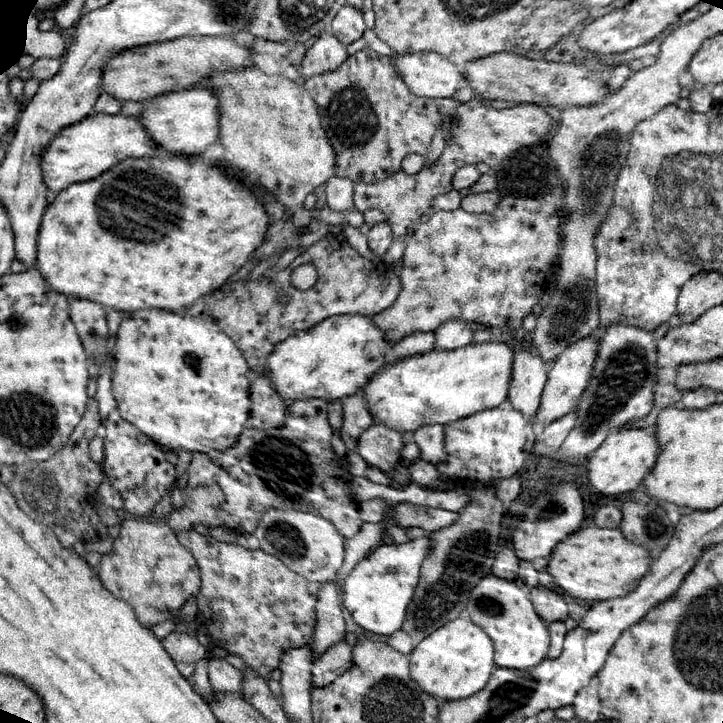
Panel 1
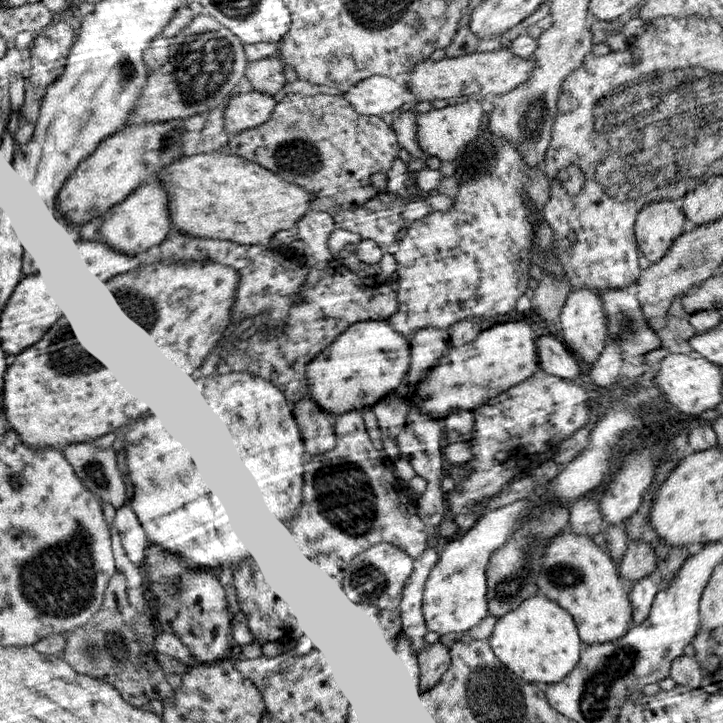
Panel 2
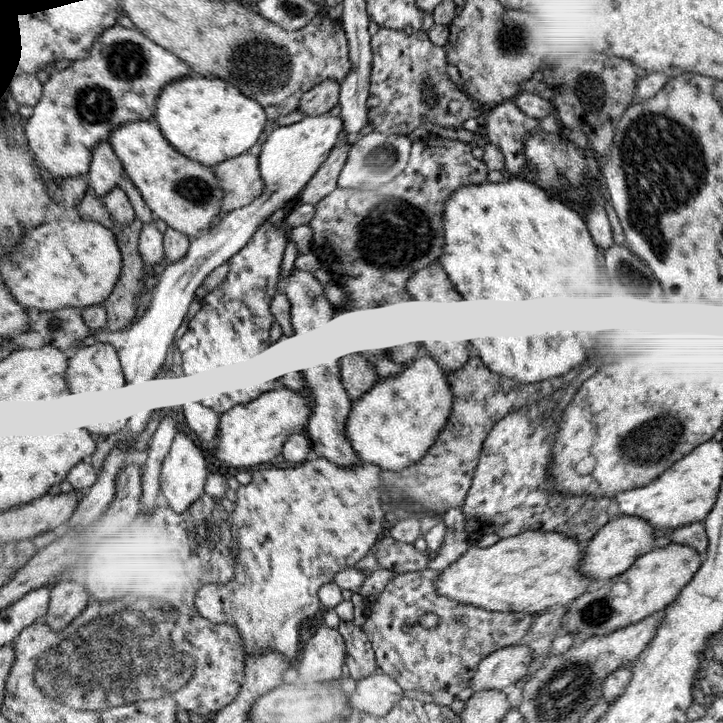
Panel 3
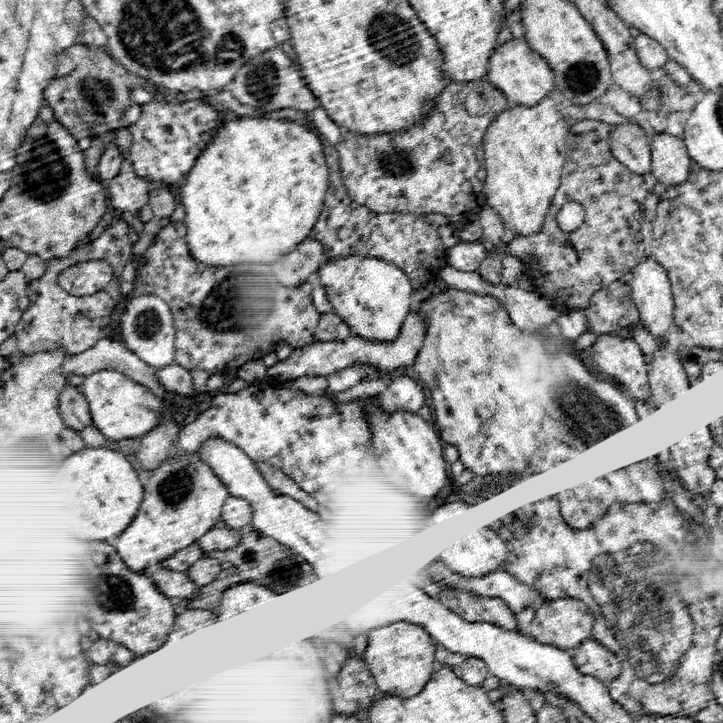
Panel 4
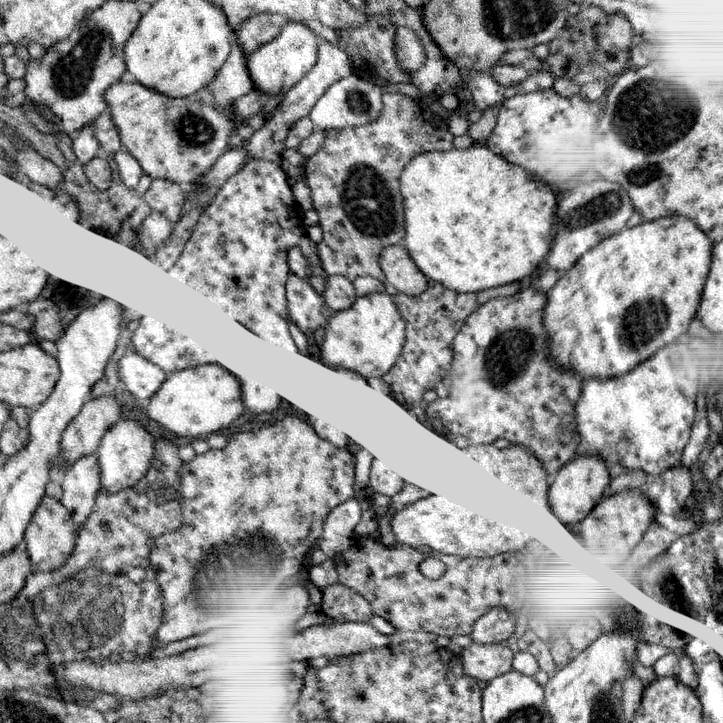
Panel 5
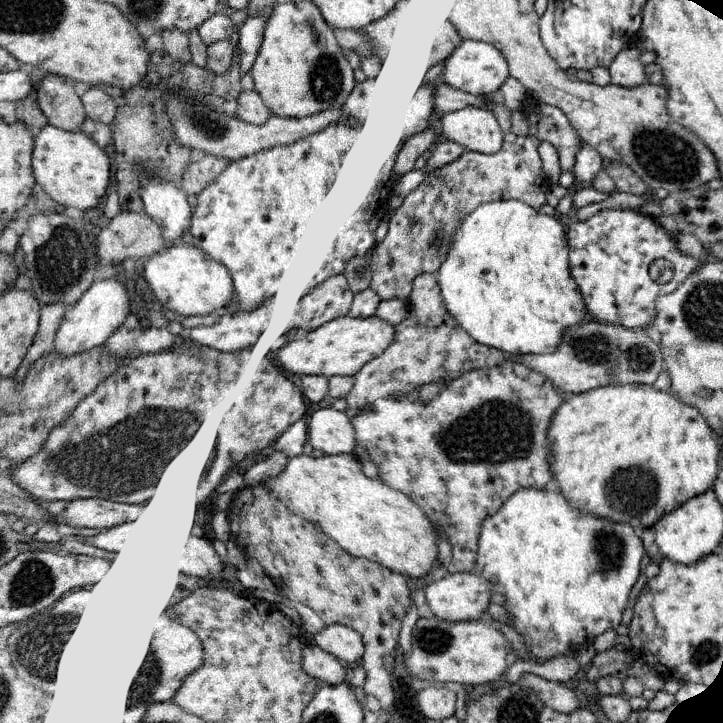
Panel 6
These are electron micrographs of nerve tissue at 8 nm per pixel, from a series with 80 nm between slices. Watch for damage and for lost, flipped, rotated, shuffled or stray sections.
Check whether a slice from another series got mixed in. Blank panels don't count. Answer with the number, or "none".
none

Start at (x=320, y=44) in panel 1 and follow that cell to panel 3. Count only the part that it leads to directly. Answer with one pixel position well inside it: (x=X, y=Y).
(x=506, y=666)

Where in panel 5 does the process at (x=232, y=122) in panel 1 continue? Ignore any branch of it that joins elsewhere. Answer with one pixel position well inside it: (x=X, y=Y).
(x=469, y=521)

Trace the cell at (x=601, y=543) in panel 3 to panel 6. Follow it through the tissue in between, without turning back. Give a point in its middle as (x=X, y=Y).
(x=454, y=599)

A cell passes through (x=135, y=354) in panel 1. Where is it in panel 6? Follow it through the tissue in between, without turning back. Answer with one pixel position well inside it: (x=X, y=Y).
(x=506, y=280)

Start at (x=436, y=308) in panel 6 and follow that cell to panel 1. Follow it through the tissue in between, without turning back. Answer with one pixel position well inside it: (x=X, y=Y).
(x=266, y=412)

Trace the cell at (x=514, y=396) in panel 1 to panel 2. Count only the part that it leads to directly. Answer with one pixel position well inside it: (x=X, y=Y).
(x=552, y=358)

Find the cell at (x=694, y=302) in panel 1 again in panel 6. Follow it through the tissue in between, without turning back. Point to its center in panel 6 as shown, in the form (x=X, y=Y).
(x=10, y=326)

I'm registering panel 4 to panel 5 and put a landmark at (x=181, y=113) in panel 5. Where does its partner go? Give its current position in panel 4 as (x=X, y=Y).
(x=158, y=491)

